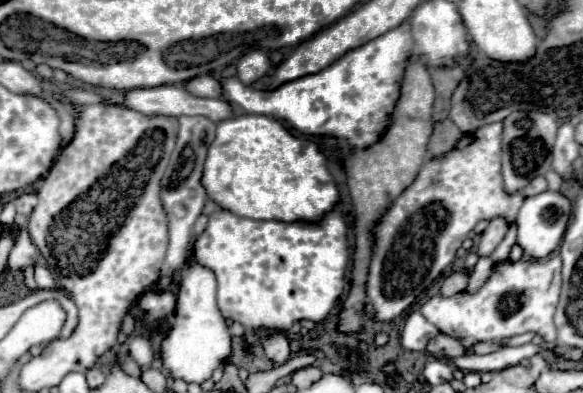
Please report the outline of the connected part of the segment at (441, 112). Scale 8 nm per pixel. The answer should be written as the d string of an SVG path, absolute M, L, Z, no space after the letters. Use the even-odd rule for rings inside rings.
M455 65L451 69L431 69L431 81L435 85L435 121L443 121L449 117L451 95L461 79L461 65Z

